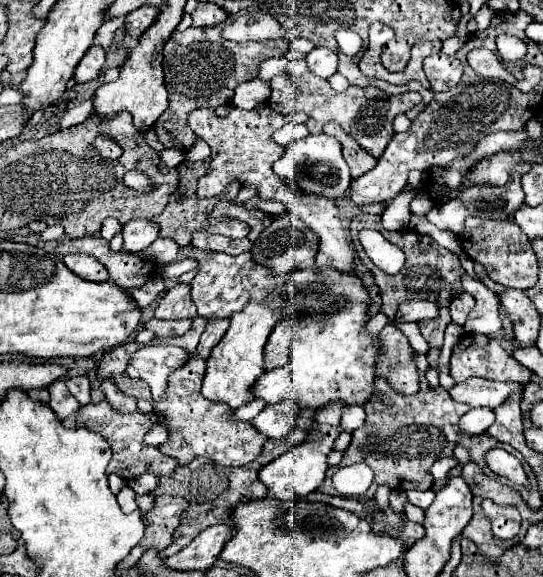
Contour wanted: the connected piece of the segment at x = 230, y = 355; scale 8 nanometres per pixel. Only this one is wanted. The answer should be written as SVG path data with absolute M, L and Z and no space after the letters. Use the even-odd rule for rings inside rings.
M271 295L267 301L249 303L243 311L233 313L231 325L229 325L225 337L213 347L213 351L207 359L207 371L205 371L203 387L201 387L201 395L205 399L227 403L233 409L237 409L253 399L251 385L255 385L259 375L265 371L263 347L267 343L267 337L269 337L273 325L285 317L283 315L285 307L287 307L287 299L283 295Z

